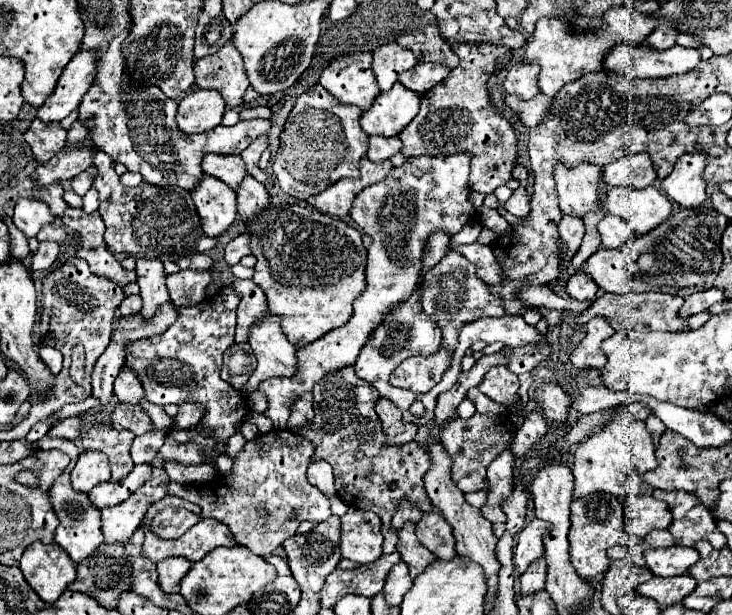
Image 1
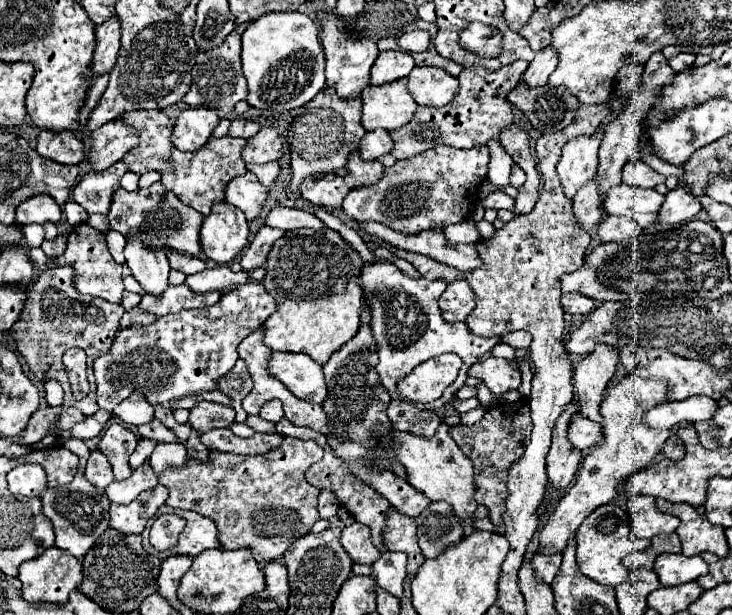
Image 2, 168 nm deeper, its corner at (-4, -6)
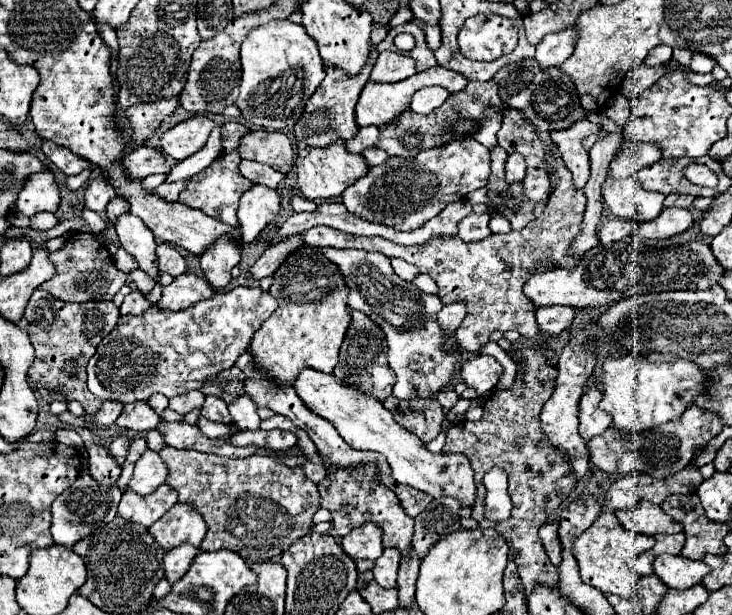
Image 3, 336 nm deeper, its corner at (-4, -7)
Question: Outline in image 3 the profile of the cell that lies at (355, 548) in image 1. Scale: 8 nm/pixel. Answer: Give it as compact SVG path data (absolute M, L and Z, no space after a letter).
M363 523L341 539L341 547L353 559L377 559L383 553L381 537L383 529L379 525Z

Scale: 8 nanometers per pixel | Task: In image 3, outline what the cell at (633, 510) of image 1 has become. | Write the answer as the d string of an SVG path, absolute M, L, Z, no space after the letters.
M641 501L635 509L615 511L619 523L633 533L657 535L657 533L679 533L683 527L667 517L659 505L651 505L649 501Z

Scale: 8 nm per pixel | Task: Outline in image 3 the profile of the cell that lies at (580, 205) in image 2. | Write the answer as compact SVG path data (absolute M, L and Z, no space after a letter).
M627 143L625 149L609 163L611 177L627 177L653 165L661 159L661 147L657 143Z

